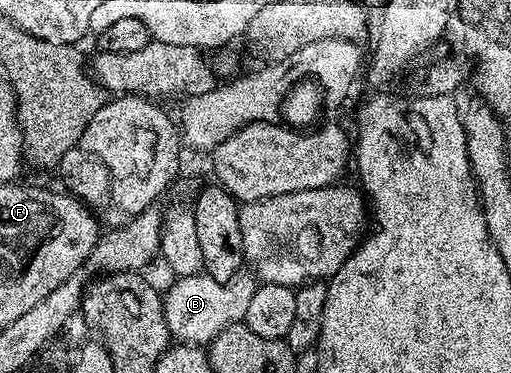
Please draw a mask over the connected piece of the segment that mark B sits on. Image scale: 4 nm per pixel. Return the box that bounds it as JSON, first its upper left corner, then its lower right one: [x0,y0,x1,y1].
[163,274,258,345]

